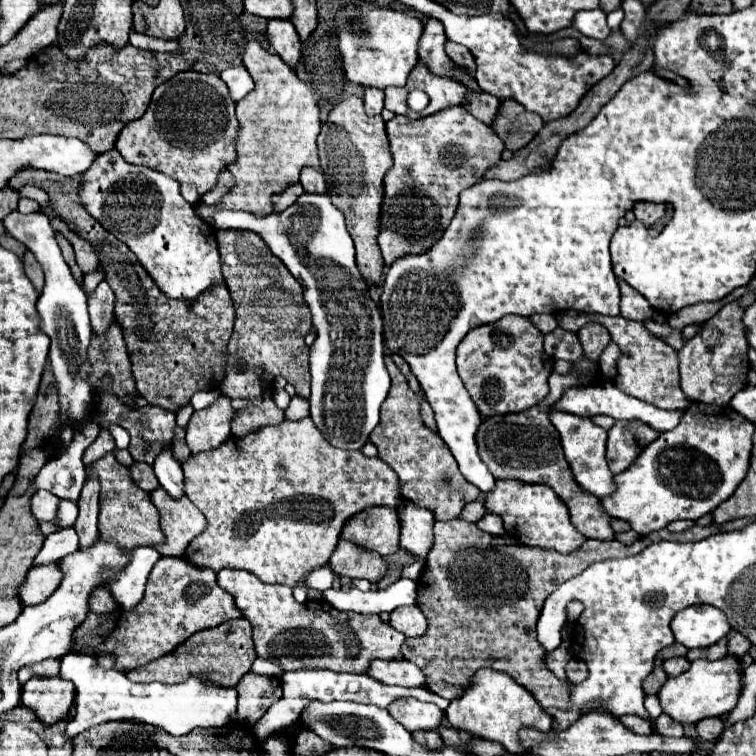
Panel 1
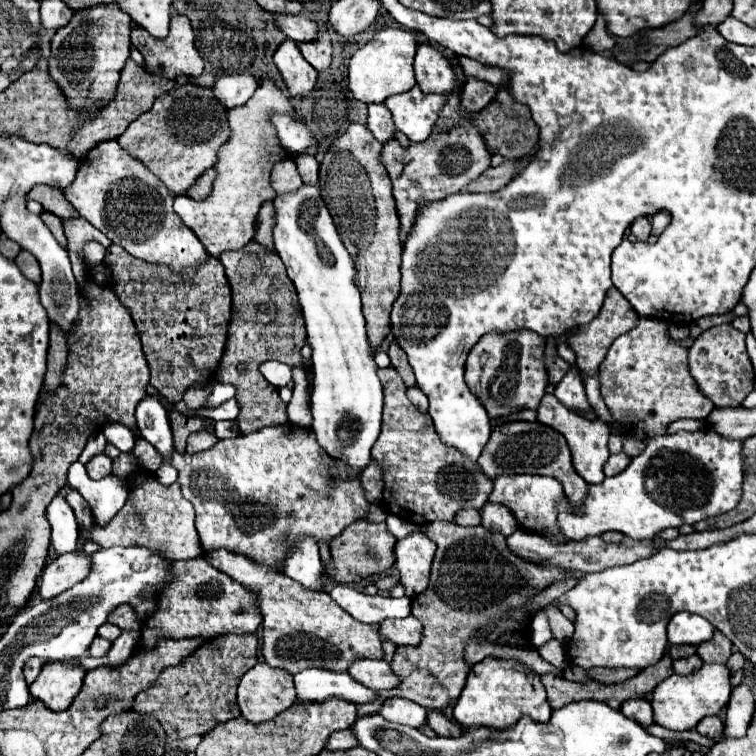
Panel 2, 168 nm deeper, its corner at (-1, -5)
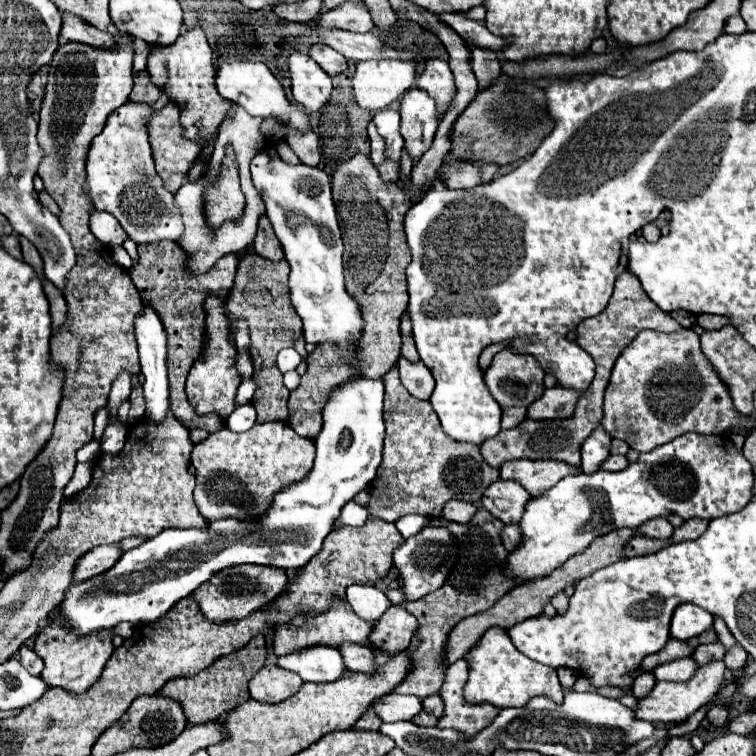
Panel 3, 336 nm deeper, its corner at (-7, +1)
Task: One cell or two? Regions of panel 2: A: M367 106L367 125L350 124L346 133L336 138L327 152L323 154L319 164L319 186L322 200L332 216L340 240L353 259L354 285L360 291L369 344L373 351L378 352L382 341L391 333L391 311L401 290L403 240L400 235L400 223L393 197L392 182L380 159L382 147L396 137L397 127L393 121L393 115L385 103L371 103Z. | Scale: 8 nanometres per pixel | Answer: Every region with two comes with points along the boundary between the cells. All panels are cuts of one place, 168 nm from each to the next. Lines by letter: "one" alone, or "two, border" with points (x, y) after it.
A: two, border (364, 126), (373, 136), (382, 146)

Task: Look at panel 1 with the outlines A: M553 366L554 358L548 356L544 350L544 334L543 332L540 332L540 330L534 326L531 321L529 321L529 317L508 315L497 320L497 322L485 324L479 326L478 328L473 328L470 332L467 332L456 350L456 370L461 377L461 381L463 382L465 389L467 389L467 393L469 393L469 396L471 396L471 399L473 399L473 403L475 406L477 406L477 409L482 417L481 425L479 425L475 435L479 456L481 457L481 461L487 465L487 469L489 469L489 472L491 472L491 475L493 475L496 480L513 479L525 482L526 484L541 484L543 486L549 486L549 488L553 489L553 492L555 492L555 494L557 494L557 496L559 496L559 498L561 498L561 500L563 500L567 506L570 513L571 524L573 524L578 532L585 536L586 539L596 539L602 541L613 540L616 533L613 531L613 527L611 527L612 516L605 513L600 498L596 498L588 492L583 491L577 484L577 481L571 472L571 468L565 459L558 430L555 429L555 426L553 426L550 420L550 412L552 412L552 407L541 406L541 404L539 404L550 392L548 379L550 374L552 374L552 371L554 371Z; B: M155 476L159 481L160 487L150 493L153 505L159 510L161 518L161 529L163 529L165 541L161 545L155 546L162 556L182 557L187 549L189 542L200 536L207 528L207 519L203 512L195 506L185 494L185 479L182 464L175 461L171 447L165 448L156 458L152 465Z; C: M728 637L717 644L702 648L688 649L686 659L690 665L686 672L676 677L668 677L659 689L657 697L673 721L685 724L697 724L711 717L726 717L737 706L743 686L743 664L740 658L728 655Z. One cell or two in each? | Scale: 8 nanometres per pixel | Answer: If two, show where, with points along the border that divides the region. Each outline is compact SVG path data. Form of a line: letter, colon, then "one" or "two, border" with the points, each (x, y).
A: two, border (538, 404), (536, 403), (520, 411), (489, 415), (482, 419)
B: two, border (159, 487), (162, 487), (175, 499), (179, 499), (182, 496), (185, 497)
C: two, border (727, 655), (711, 660), (697, 658), (690, 663)

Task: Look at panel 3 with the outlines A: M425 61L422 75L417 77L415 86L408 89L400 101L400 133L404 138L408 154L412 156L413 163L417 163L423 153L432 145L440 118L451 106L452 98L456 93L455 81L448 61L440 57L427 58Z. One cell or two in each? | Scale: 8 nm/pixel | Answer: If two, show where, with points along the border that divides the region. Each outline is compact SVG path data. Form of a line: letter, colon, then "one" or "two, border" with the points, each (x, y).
A: two, border (415, 86), (421, 88), (434, 101), (435, 108), (440, 116)

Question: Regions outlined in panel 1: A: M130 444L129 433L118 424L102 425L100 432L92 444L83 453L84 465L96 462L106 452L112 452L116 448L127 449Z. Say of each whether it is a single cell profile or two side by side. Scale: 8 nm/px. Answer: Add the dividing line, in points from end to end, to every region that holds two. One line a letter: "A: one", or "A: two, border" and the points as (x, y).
A: two, border (101, 428), (105, 428), (109, 432), (116, 447)

